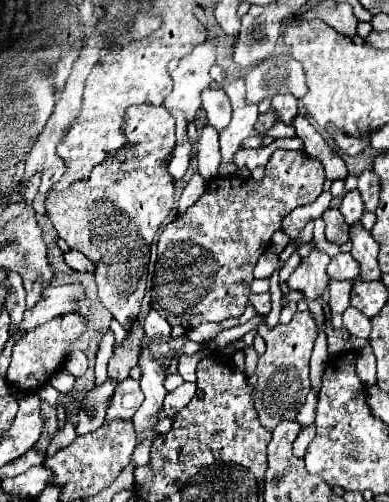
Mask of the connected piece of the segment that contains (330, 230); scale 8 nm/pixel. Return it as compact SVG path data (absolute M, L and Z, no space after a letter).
M329 208L321 218L325 220L325 236L329 242L342 245L349 240L349 226L339 210Z

